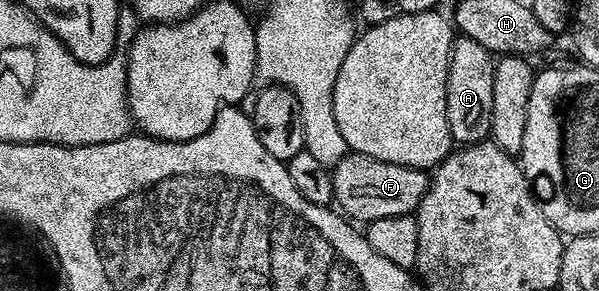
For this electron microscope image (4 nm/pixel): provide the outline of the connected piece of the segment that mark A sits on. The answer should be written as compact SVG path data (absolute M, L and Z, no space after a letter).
M461 34L453 38L446 81L446 121L457 144L483 143L491 136L495 68L493 52L478 45L478 41Z

